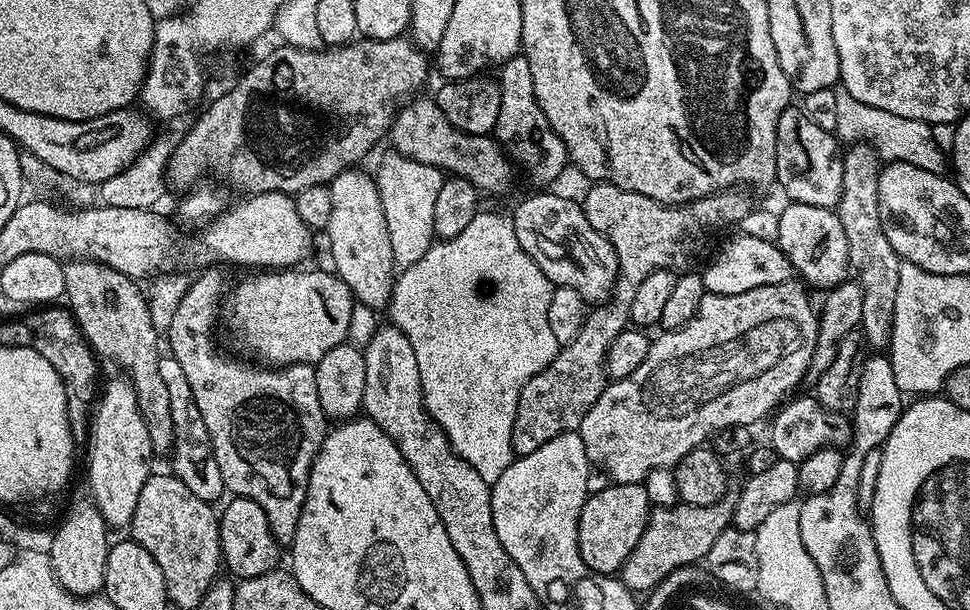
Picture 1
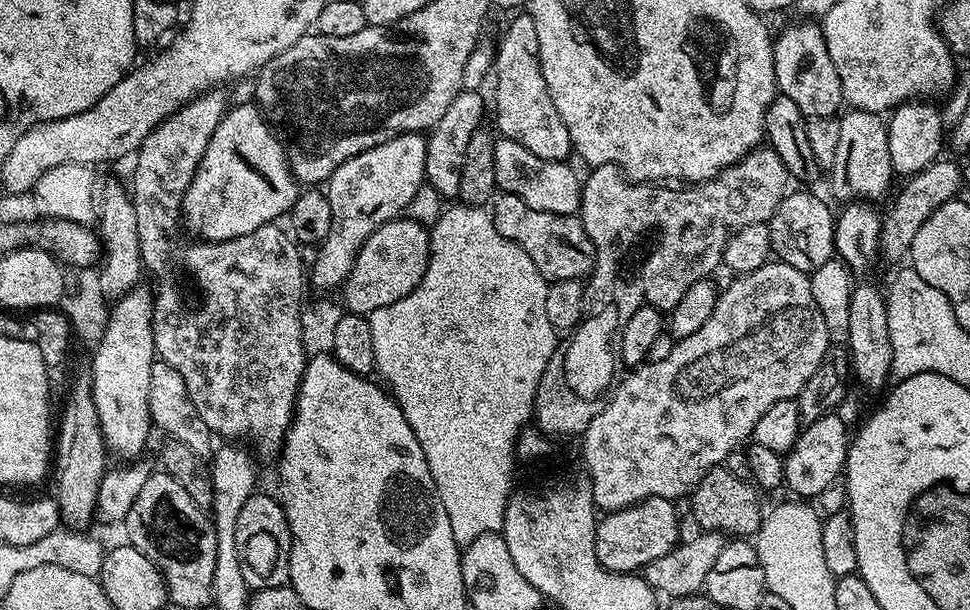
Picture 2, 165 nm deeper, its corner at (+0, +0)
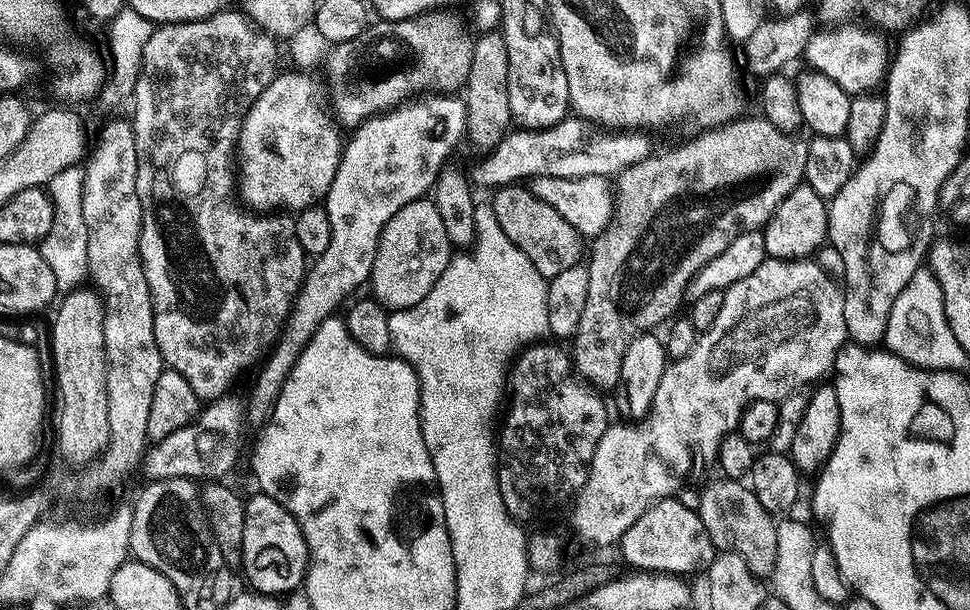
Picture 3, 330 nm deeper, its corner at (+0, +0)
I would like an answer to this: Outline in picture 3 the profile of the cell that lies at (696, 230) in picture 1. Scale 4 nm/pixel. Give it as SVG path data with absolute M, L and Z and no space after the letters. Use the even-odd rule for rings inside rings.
M759 115L756 116L750 117L749 120L733 118L719 126L709 127L709 132L704 132L701 136L696 136L693 140L688 140L685 144L680 144L677 148L662 153L661 156L659 154L650 155L615 177L612 220L602 229L599 236L591 241L592 257L587 257L586 260L590 274L590 290L586 293L586 310L582 310L582 322L578 322L578 330L570 344L570 355L577 373L595 385L597 389L605 390L604 388L612 387L615 389L619 385L622 374L622 354L626 354L626 346L630 346L632 339L642 332L656 330L660 323L663 325L669 318L675 317L676 307L682 304L684 291L694 278L694 274L698 274L698 270L702 270L702 266L706 266L710 258L718 258L718 254L722 254L722 250L726 250L726 246L730 246L730 242L734 242L738 234L763 229L774 214L776 207L782 202L782 198L786 198L790 190L794 190L802 183L806 170L808 140L804 138L799 140L801 138L799 135L778 130L778 126L774 126L769 120Z

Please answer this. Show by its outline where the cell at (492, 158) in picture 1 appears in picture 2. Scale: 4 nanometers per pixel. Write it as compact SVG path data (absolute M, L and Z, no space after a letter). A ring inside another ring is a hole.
M514 138L497 139L493 146L493 156L494 178L499 191L520 196L522 202L534 210L567 216L579 213L582 176L571 168L571 163L538 158L538 154L530 154L530 150L526 150L526 146L522 146Z

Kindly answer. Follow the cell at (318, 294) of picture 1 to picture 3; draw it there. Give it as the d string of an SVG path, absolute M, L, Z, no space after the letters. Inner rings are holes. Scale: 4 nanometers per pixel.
M435 199L410 202L402 206L382 230L370 277L371 295L389 310L418 306L418 302L434 290L434 282L442 278L453 255L454 249L450 238L446 238L446 226L438 214Z

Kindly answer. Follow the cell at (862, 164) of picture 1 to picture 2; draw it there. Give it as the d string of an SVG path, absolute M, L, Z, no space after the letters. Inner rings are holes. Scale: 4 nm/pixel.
M849 109L839 119L841 136L837 145L832 175L832 192L844 204L855 202L876 202L890 188L895 177L893 160L890 158L888 127L885 119L870 111Z

